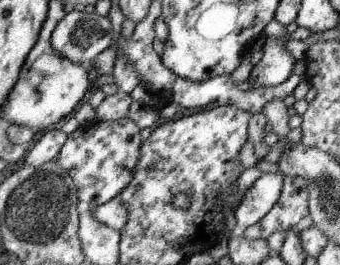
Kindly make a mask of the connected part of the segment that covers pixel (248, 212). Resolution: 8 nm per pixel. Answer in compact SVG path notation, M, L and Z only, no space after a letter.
M264 172L245 191L234 213L239 231L258 223L278 203L283 178L281 173Z

